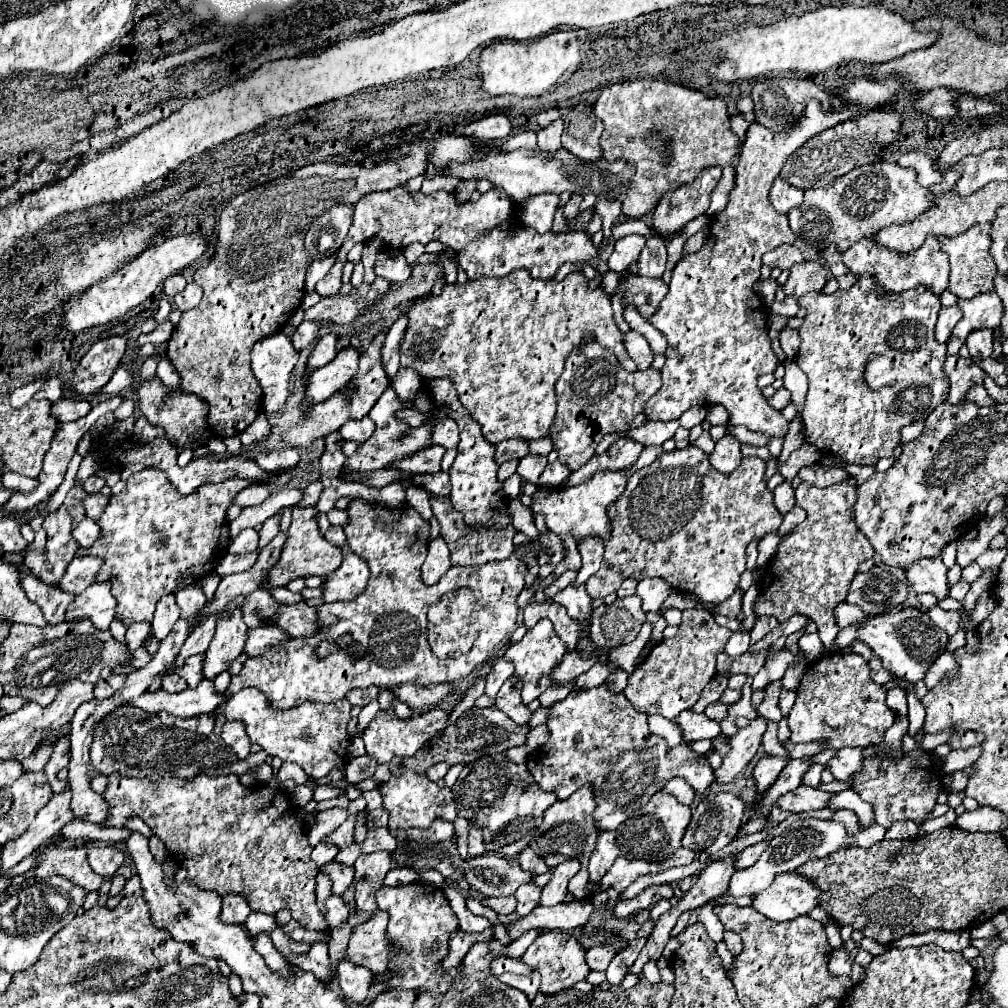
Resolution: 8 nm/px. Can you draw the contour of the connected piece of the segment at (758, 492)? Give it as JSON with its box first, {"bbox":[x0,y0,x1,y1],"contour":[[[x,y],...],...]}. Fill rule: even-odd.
{"bbox":[587,446,783,604],"contour":[[[687,446],[685,450],[673,450],[673,452],[661,452],[659,458],[649,464],[647,468],[635,472],[629,482],[625,492],[619,496],[617,502],[613,502],[607,510],[609,516],[609,526],[611,526],[611,534],[607,538],[605,544],[605,556],[603,556],[603,564],[599,568],[599,572],[595,576],[591,576],[591,580],[587,582],[587,592],[591,592],[593,598],[605,598],[611,592],[617,592],[617,588],[621,586],[621,582],[625,578],[635,578],[635,580],[645,580],[645,578],[663,578],[669,586],[673,588],[683,588],[683,590],[691,590],[699,600],[703,602],[713,602],[713,604],[721,604],[723,600],[727,600],[739,586],[739,578],[745,570],[745,548],[753,538],[763,538],[769,532],[777,532],[783,518],[779,514],[779,510],[773,504],[773,492],[767,488],[767,480],[765,480],[765,462],[761,458],[743,458],[741,464],[731,472],[731,474],[721,474],[719,470],[715,470],[709,464],[709,458],[703,450],[699,450],[697,446]]]}

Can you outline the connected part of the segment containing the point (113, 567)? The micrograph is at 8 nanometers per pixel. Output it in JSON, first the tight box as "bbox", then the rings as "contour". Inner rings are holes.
{"bbox":[75,468,245,626],"contour":[[[145,468],[127,478],[125,490],[117,496],[111,496],[103,516],[97,522],[101,528],[99,540],[91,548],[79,548],[75,552],[75,556],[99,556],[103,560],[95,582],[111,582],[111,594],[117,600],[117,620],[121,620],[125,626],[131,626],[135,622],[151,624],[155,604],[161,600],[163,594],[175,594],[213,574],[213,570],[195,568],[205,568],[205,564],[217,564],[225,556],[231,542],[225,516],[235,500],[235,494],[239,494],[243,488],[245,480],[225,480],[221,484],[203,484],[193,494],[183,496],[157,468]]]}

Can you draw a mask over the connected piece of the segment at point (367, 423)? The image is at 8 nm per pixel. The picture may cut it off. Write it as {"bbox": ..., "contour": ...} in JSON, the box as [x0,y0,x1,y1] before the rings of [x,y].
{"bbox":[339,416,375,444],"contour":[[[365,416],[361,420],[347,420],[347,424],[343,424],[343,428],[339,432],[343,434],[345,440],[355,440],[361,444],[373,436],[371,432],[375,432],[375,422],[369,416]]]}

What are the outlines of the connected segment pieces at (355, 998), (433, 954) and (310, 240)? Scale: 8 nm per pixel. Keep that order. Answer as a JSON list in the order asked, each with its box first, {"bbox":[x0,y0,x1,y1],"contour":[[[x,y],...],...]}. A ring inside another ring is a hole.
[{"bbox":[337,960,373,1002],"contour":[[[341,960],[337,966],[337,980],[347,1002],[363,1002],[373,984],[373,972]]]},{"bbox":[377,882,461,994],"contour":[[[415,882],[409,886],[387,888],[377,892],[377,904],[389,914],[387,938],[397,950],[389,960],[387,972],[393,972],[391,980],[385,984],[385,992],[391,990],[413,990],[429,994],[445,994],[453,980],[461,978],[461,966],[451,970],[441,970],[439,962],[449,954],[449,938],[459,928],[459,920],[445,898],[443,888],[427,882]]]},{"bbox":[305,204,353,260],"contour":[[[339,204],[335,208],[329,208],[307,230],[305,236],[307,254],[313,256],[313,260],[333,256],[341,248],[351,224],[353,224],[351,204]]]}]

